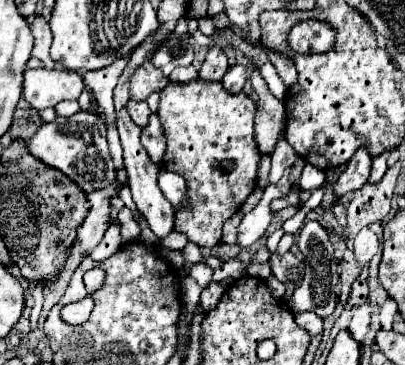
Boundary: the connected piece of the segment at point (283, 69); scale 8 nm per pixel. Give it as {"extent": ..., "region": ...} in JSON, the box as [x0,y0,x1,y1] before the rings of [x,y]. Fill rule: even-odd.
{"extent":[269,51,297,87],"region":[[[269,51],[269,61],[275,65],[275,69],[277,69],[279,77],[283,79],[283,83],[287,87],[293,87],[295,81],[297,81],[297,69],[295,69],[293,61],[289,57],[283,57],[283,55],[271,53],[271,51]]]}

